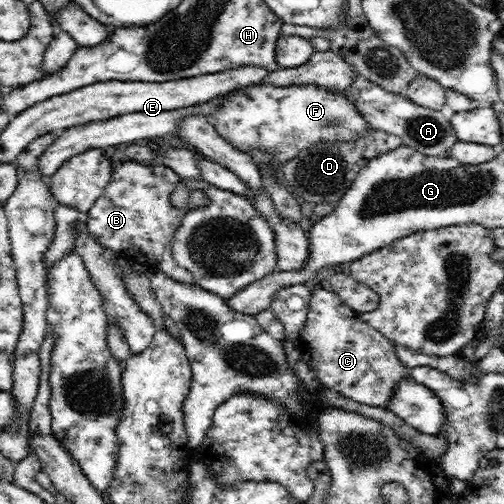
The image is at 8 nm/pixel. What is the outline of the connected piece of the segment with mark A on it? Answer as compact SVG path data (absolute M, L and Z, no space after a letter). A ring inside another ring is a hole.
M357 75L345 92L356 103L356 109L364 115L370 128L398 136L404 145L426 156L443 156L458 139L452 123L440 110L418 106L406 94L386 91L382 86L362 75Z

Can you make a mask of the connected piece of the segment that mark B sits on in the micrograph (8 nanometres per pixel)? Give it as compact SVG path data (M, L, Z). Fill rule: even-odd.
M126 161L113 170L103 193L83 217L88 234L99 246L111 250L132 265L144 267L149 274L164 272L168 279L194 285L190 271L181 268L172 254L172 238L182 224L183 211L174 207L170 196L181 178L170 166Z

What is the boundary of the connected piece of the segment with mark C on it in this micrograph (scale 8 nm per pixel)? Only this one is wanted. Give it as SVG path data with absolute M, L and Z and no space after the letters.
M326 285L312 291L304 328L294 342L323 387L364 405L388 409L397 382L410 377L410 369L398 360L393 342L364 322Z

